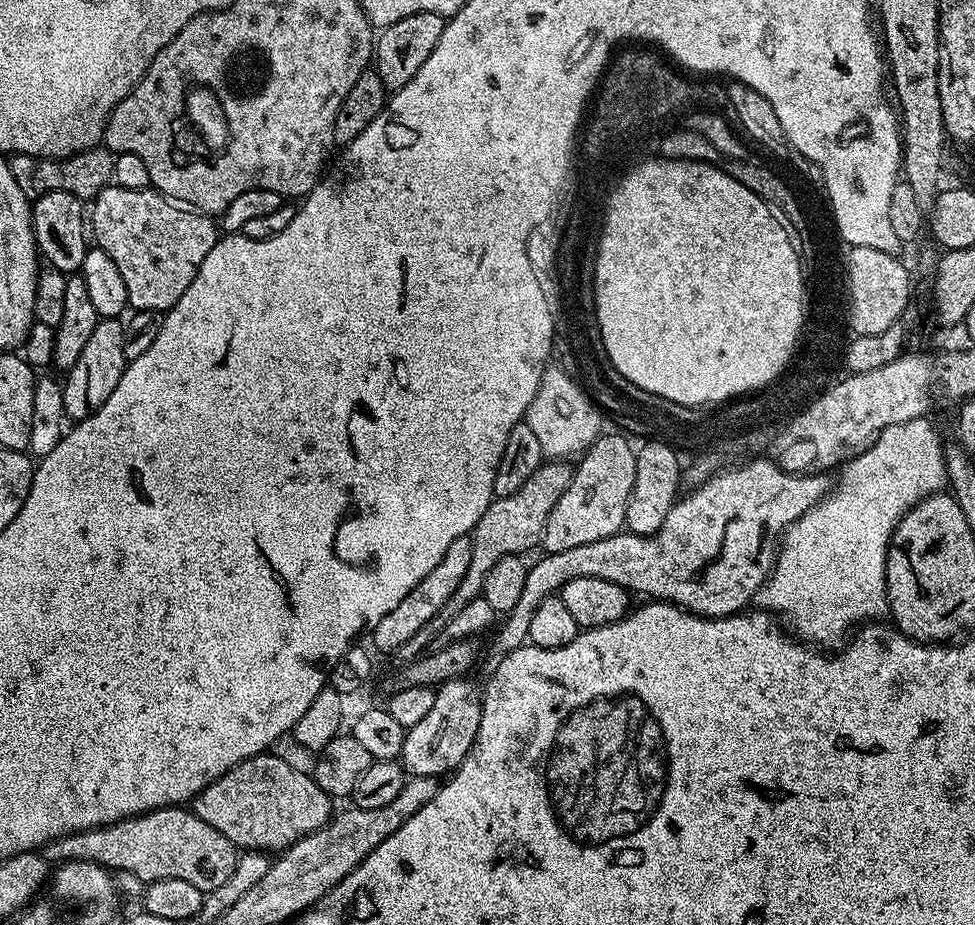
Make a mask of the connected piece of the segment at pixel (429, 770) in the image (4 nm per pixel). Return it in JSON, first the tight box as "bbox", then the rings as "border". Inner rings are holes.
{"bbox":[399,678,482,777],"border":[[[468,678],[447,680],[435,689],[434,706],[426,718],[404,733],[399,761],[408,776],[447,777],[456,771],[474,746],[474,738],[480,725],[482,692]]]}

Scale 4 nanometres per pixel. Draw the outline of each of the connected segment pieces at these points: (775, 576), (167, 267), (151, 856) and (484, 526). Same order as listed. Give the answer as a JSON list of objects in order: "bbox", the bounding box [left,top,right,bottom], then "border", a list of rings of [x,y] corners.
[{"bbox":[758,418,946,646],"border":[[[921,418],[886,426],[882,438],[865,455],[853,456],[843,465],[840,481],[837,484],[835,481],[828,495],[806,510],[784,533],[778,545],[776,564],[760,587],[758,603],[761,609],[779,617],[789,629],[792,627],[791,631],[803,643],[824,646],[820,644],[843,641],[857,626],[879,621],[880,615],[887,613],[886,554],[892,543],[892,531],[905,512],[919,500],[937,495],[946,484],[944,444],[930,421]]]},{"bbox":[90,186,218,314],"border":[[[109,186],[90,204],[90,232],[95,247],[114,258],[114,266],[126,281],[129,309],[137,312],[163,314],[186,294],[186,286],[194,282],[202,258],[217,242],[218,224],[212,220],[211,215],[189,210],[151,187],[126,190]]]},{"bbox":[42,806,238,894],"border":[[[173,806],[144,812],[101,828],[59,836],[44,845],[42,855],[52,866],[70,860],[89,860],[117,873],[129,872],[143,882],[182,878],[182,882],[190,882],[207,894],[230,882],[230,874],[236,869],[238,849],[222,830],[214,830],[214,826],[202,822],[195,811]]]},{"bbox":[396,462,573,664],"border":[[[541,462],[538,470],[534,470],[534,474],[530,474],[530,478],[526,478],[526,482],[522,482],[522,486],[518,486],[518,490],[514,494],[496,496],[493,499],[486,514],[482,514],[482,518],[478,518],[478,522],[472,527],[470,533],[472,557],[470,558],[470,567],[465,577],[462,578],[461,585],[457,590],[454,590],[447,600],[446,606],[426,626],[422,626],[422,629],[418,630],[414,637],[397,649],[396,656],[401,659],[401,663],[405,664],[415,660],[430,646],[428,644],[436,636],[438,638],[443,633],[450,618],[458,614],[458,611],[462,610],[467,603],[481,597],[486,574],[490,572],[494,562],[507,556],[525,554],[524,552],[530,551],[535,544],[537,547],[543,541],[546,522],[550,518],[550,510],[554,510],[558,498],[562,498],[562,494],[570,486],[573,471],[573,465],[568,462]]]}]

